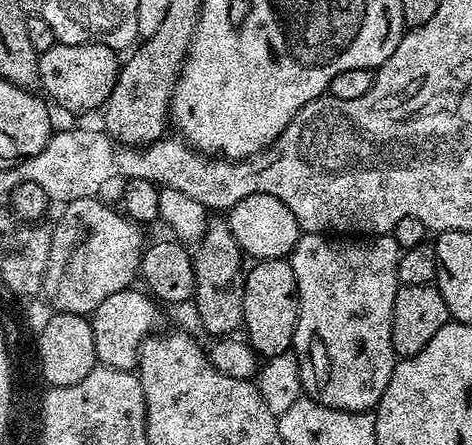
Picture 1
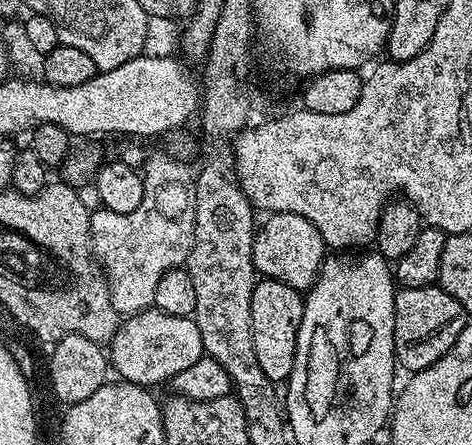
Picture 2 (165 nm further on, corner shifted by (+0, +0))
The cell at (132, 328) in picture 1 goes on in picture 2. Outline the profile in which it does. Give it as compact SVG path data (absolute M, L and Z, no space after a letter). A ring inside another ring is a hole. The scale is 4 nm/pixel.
M150 307L127 317L117 327L110 341L110 364L121 381L129 384L167 385L175 376L182 374L198 358L205 355L202 346L202 330L198 330L192 316L175 316Z

